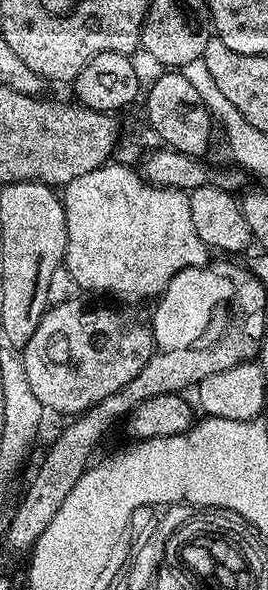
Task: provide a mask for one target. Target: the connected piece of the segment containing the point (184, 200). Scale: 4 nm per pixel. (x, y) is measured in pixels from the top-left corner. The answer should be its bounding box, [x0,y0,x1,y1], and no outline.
[63,161,211,299]

